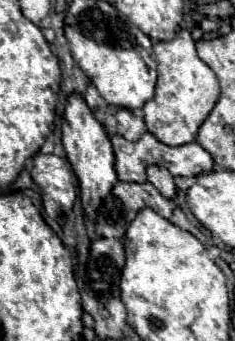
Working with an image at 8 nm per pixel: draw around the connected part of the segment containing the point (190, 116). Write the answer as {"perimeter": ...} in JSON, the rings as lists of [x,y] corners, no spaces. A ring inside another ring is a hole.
{"perimeter":[[[181,29],[171,41],[159,41],[153,45],[153,57],[157,61],[157,87],[155,97],[145,103],[143,117],[149,133],[153,133],[165,145],[185,145],[195,141],[199,127],[215,107],[219,97],[219,81],[215,73],[197,57],[195,41],[187,29]]]}

